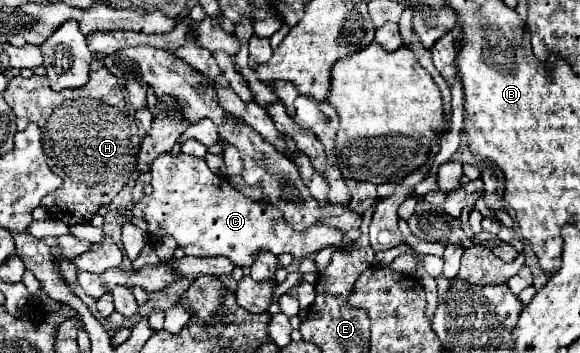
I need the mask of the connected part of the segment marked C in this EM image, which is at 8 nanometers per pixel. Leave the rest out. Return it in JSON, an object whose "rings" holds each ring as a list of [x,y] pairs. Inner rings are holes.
{"rings":[[[162,153],[154,159],[150,169],[154,191],[132,207],[132,215],[148,221],[150,237],[158,239],[170,235],[188,255],[224,255],[238,267],[250,267],[256,253],[262,249],[274,255],[290,253],[296,259],[302,259],[328,245],[340,245],[340,249],[346,249],[352,243],[348,241],[342,245],[342,233],[324,225],[314,225],[304,233],[296,233],[278,209],[272,209],[272,205],[258,205],[250,197],[244,197],[226,177],[214,175],[200,157],[186,153],[172,157],[170,153]]]}

